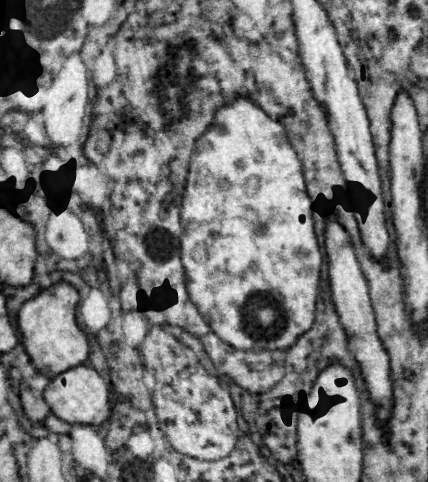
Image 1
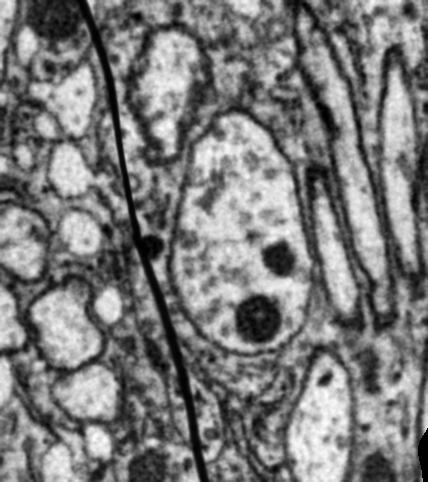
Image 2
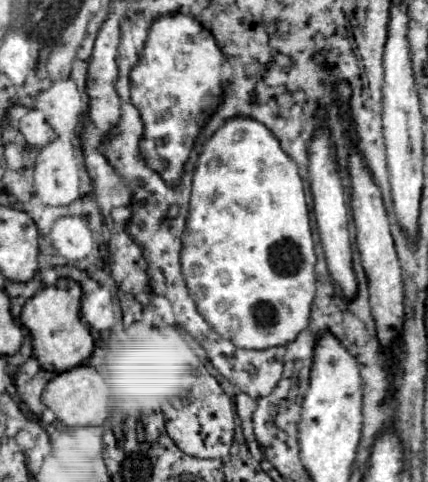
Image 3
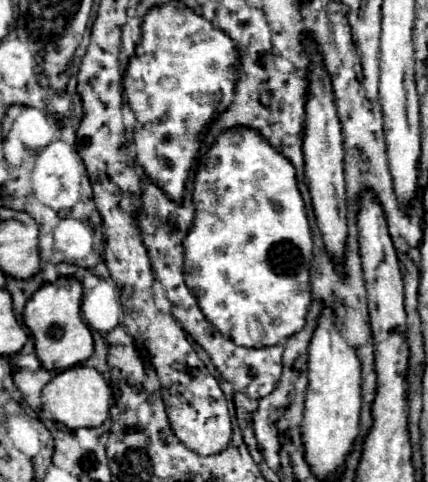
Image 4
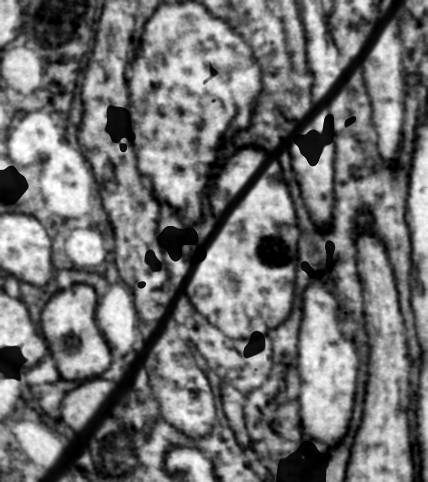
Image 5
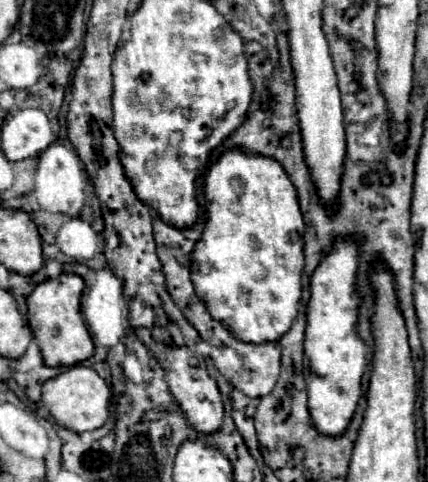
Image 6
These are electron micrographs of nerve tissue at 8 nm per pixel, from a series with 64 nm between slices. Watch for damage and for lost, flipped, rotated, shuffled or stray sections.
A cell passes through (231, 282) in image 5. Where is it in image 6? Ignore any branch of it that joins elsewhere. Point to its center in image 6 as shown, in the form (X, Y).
(248, 265)

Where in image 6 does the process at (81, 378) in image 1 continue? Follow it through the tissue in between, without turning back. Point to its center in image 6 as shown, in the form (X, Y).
(79, 399)

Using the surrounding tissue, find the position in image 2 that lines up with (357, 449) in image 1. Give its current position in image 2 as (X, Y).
(347, 452)

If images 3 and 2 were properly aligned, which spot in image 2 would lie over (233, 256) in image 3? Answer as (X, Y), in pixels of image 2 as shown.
(227, 258)

